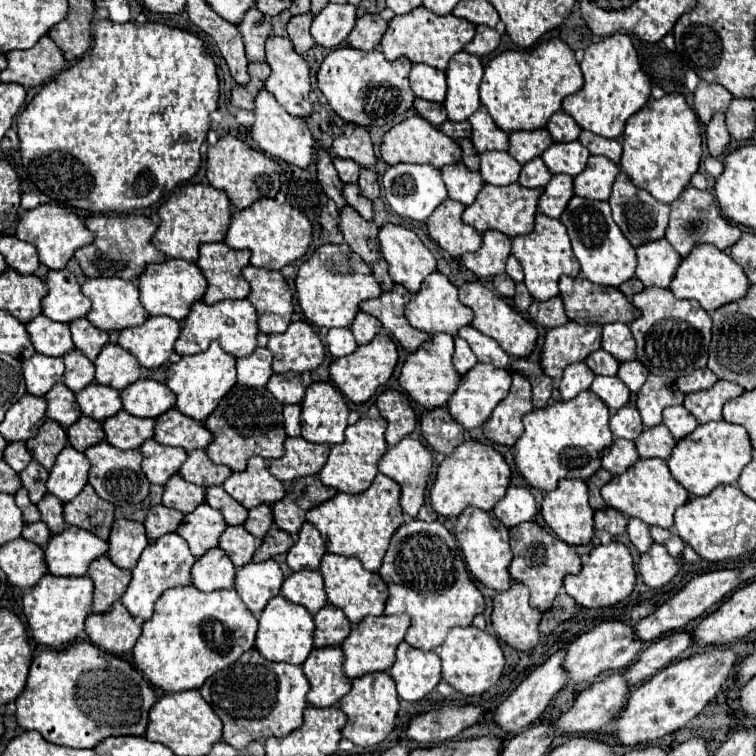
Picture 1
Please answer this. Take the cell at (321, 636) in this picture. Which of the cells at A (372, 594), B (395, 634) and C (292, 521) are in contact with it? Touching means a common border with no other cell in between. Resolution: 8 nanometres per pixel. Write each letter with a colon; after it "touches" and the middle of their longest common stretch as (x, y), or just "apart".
A: touches (342, 612)
B: touches (346, 635)
C: apart

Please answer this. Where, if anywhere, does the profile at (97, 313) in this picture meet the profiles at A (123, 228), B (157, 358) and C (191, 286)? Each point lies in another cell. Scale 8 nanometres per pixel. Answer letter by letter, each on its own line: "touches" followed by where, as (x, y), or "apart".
A: touches (111, 276)
B: touches (134, 325)
C: touches (139, 300)

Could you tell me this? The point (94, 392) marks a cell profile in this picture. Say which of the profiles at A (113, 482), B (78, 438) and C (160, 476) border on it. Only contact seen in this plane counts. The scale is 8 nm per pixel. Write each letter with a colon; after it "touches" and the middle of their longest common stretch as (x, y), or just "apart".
A: apart
B: touches (91, 418)
C: apart

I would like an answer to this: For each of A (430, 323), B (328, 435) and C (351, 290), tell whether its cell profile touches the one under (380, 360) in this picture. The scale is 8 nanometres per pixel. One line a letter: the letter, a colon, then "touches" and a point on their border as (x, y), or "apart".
A: apart
B: touches (339, 390)
C: apart

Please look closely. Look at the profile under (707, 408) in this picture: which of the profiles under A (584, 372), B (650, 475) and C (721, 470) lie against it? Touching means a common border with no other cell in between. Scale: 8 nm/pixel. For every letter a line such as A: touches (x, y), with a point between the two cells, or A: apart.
A: apart
B: apart
C: touches (711, 420)

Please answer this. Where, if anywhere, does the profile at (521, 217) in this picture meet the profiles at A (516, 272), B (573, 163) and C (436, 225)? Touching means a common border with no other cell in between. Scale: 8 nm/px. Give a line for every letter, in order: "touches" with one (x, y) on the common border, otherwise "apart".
A: apart
B: apart
C: touches (469, 224)

